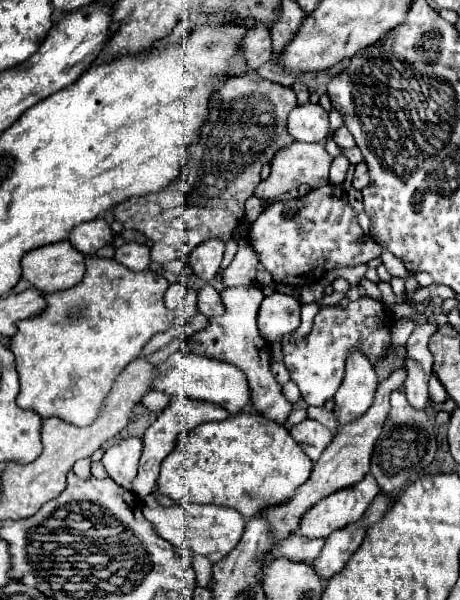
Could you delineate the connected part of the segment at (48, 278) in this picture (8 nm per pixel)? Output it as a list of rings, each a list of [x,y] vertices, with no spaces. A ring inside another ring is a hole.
[[[68,241],[38,247],[38,249],[26,253],[22,257],[22,277],[26,281],[30,281],[36,289],[40,289],[42,293],[70,289],[70,287],[78,285],[84,279],[84,273],[86,273],[84,255],[74,245],[70,245]]]

